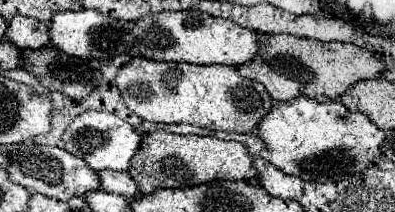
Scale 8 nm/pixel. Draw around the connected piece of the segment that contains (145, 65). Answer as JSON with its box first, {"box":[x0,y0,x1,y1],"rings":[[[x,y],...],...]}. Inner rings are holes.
{"box":[115,58,273,132],"rings":[[[133,58],[117,72],[115,84],[125,100],[125,106],[149,122],[163,124],[195,124],[225,132],[253,132],[259,120],[273,106],[267,90],[253,80],[247,80],[229,66],[197,66],[177,62],[157,62],[147,58]]]}

